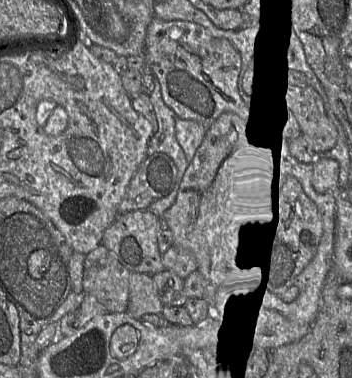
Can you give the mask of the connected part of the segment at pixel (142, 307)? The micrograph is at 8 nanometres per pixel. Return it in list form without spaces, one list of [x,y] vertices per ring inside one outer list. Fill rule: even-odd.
[[[131,272],[126,312],[134,319],[140,320],[145,314],[161,314],[163,307],[152,275]]]

